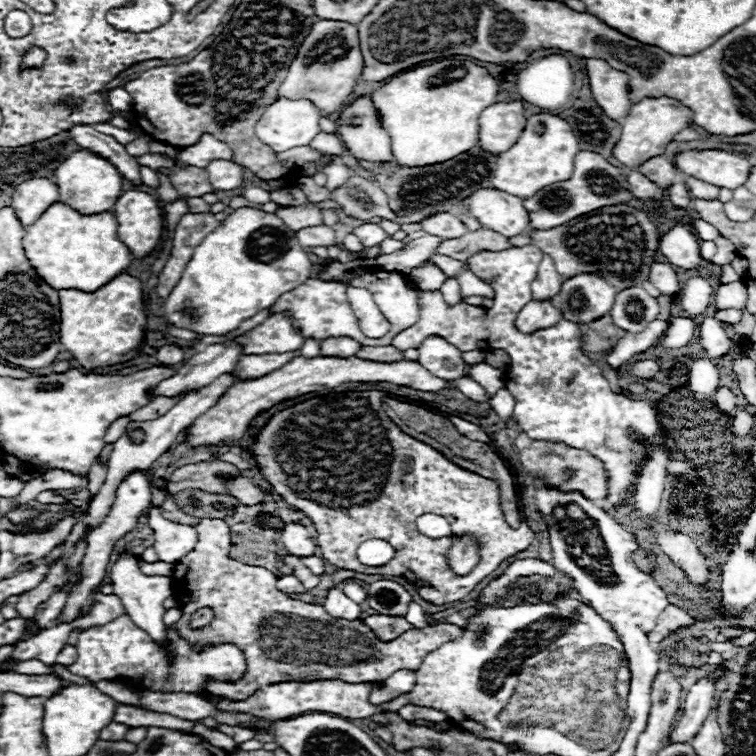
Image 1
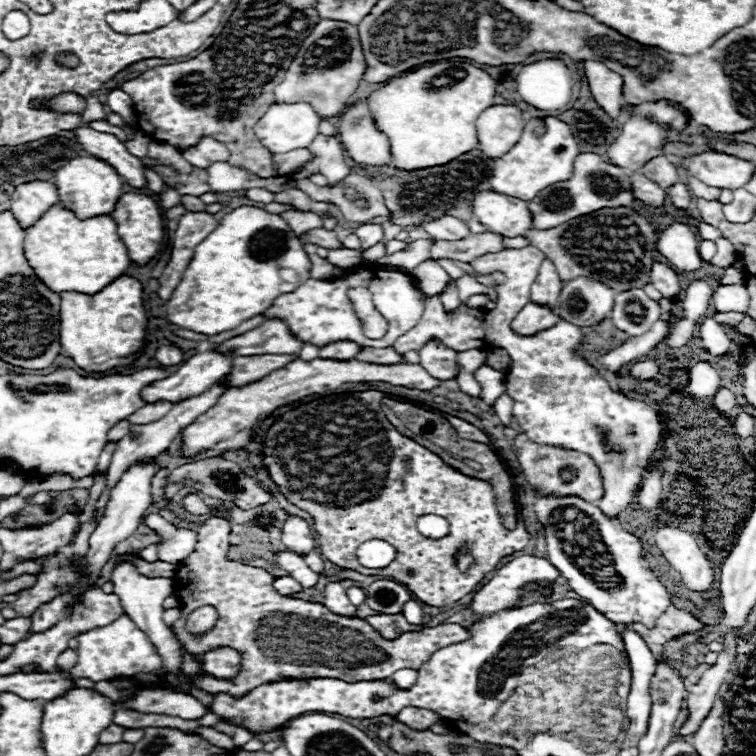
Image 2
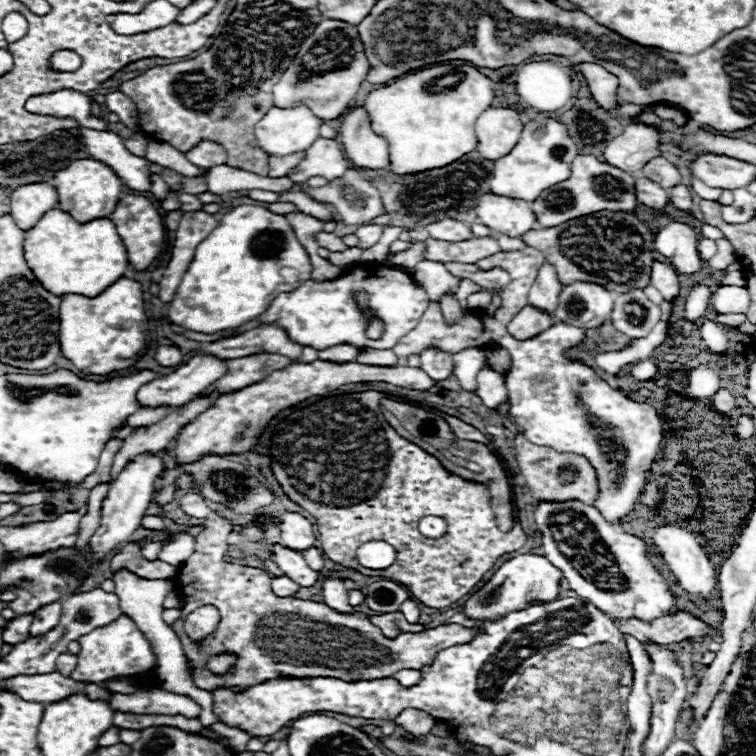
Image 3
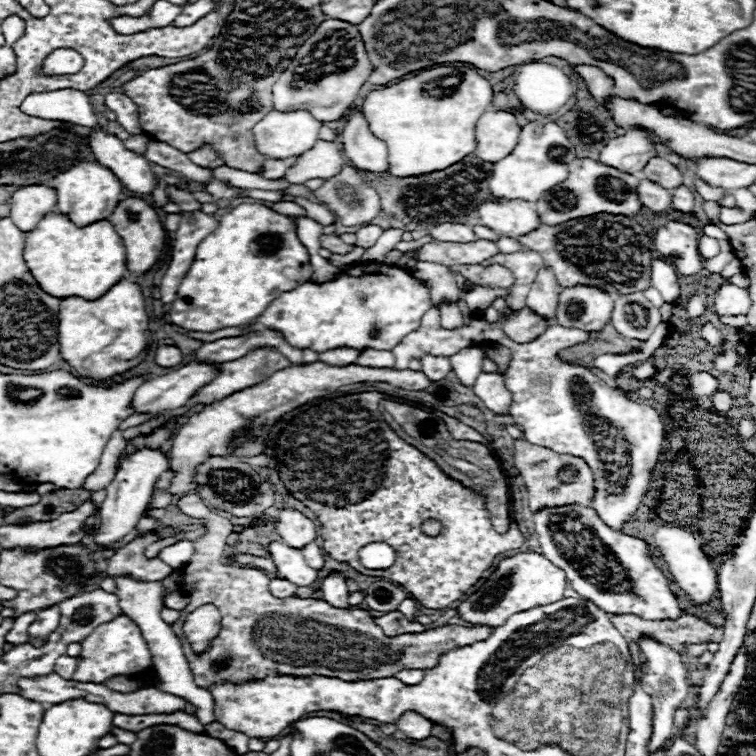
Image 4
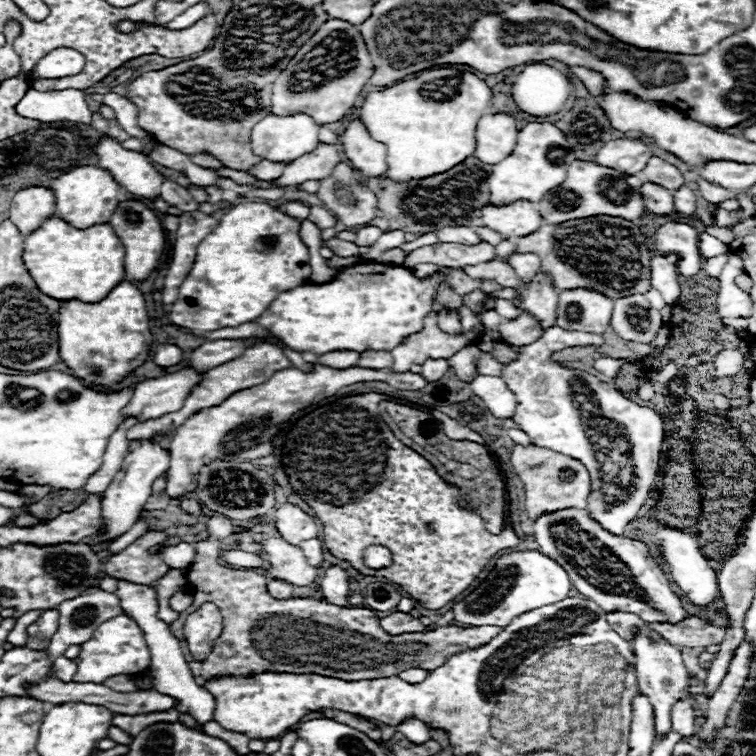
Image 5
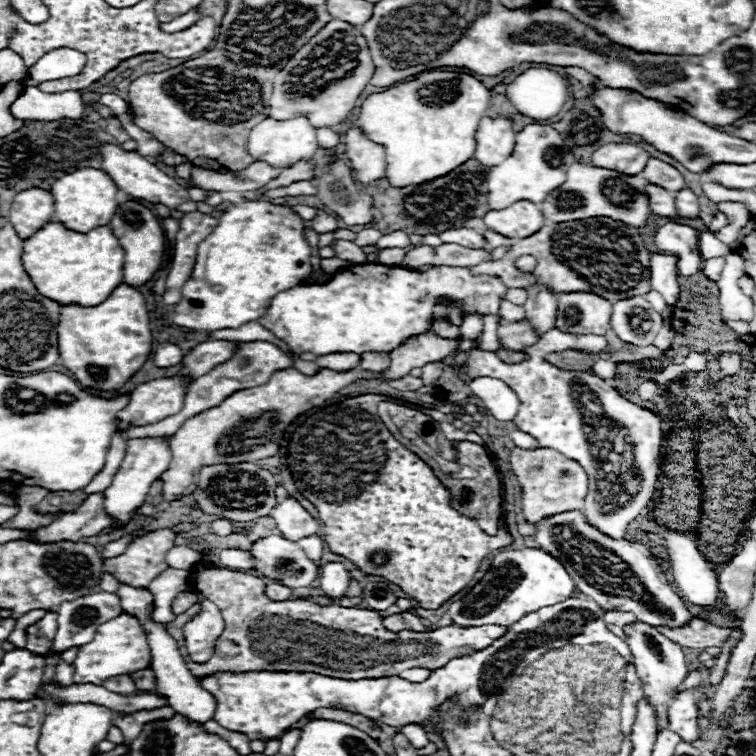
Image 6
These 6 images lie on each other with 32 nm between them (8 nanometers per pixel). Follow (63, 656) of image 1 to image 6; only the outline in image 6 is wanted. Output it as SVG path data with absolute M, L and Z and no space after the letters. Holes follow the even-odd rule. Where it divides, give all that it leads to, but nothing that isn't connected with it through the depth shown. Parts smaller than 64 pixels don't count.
M62 660L58 662L58 666L56 666L56 682L58 684L62 684L62 686L70 686L70 684L74 684L72 682L72 676L74 676L74 664L64 664Z

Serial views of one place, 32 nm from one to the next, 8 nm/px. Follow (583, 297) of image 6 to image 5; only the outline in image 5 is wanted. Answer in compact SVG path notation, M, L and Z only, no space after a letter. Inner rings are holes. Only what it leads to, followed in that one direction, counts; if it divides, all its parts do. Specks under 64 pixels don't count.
M564 290L558 296L556 326L564 330L602 334L612 316L614 302L594 290Z

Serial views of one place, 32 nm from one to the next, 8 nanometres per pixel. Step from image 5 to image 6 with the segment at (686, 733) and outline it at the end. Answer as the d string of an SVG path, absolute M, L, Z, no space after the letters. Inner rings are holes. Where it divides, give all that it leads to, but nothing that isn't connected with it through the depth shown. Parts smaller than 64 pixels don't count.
M700 690L682 692L668 708L668 730L676 732L682 740L694 742L700 738L700 700L706 694Z

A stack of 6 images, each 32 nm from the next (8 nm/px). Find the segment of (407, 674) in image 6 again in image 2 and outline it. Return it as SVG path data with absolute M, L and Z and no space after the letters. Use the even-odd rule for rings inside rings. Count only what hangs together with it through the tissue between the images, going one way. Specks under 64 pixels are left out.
M404 668L404 670L398 670L394 672L394 676L390 676L390 680L396 680L394 684L398 688L412 688L416 684L416 678L418 676L418 670L410 670L410 668Z

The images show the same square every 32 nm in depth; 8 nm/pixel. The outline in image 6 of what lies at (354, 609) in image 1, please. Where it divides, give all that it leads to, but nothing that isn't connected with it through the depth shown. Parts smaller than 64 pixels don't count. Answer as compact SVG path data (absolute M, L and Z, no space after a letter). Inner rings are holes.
M328 562L320 570L322 570L320 588L324 590L324 596L338 602L344 596L344 592L348 590L348 584L350 584L348 570L340 562Z

